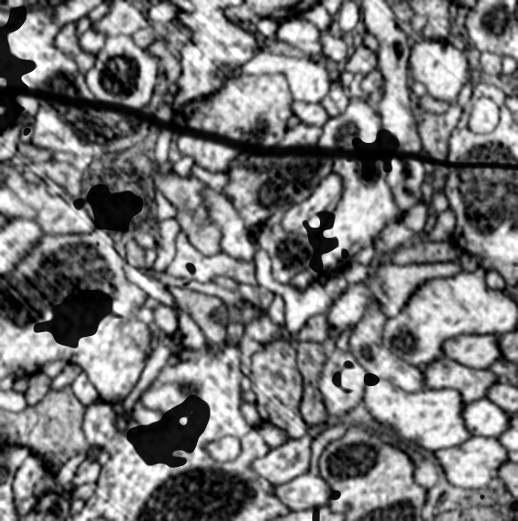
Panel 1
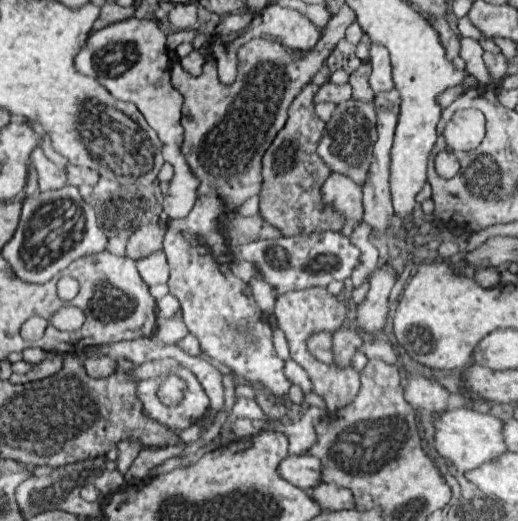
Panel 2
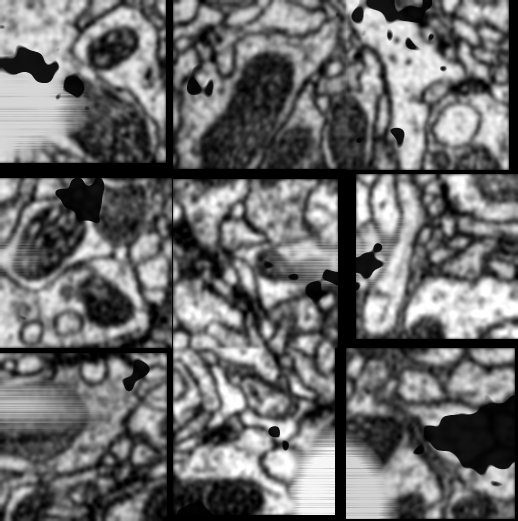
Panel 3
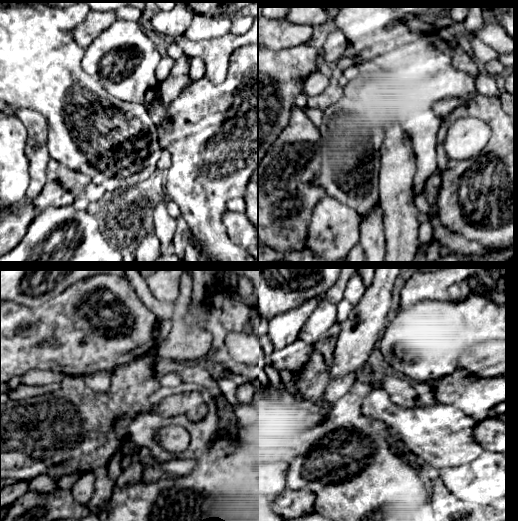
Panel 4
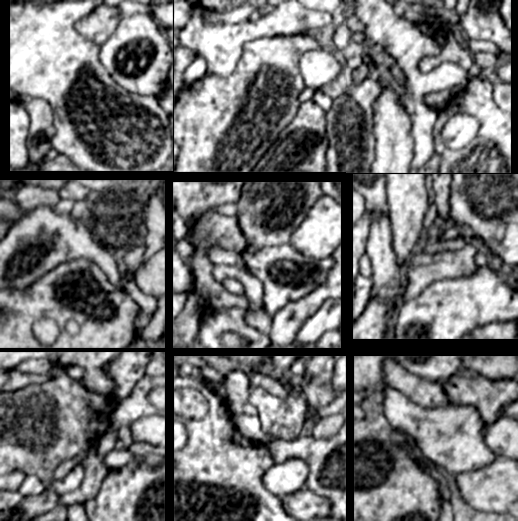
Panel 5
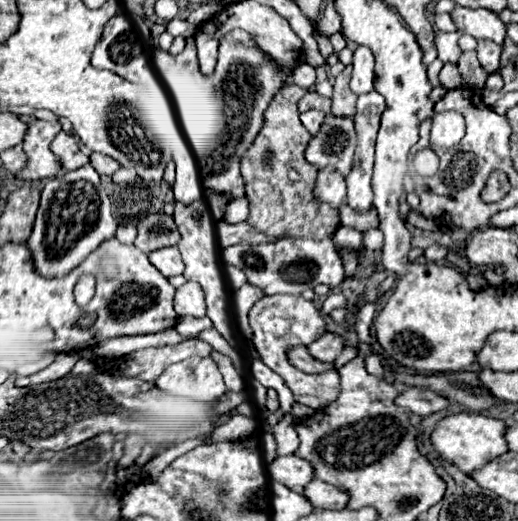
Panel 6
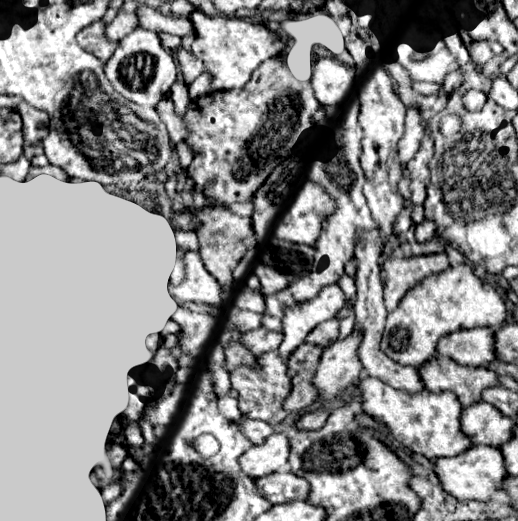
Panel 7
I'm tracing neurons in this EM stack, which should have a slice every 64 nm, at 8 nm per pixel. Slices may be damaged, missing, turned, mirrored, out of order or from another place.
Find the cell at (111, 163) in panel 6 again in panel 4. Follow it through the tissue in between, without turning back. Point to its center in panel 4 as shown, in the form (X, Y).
(74, 182)

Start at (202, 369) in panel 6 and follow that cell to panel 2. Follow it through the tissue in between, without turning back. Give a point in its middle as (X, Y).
(196, 406)

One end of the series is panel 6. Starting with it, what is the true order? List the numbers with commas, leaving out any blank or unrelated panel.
6, 2, 3, 4, 5, 7, 1

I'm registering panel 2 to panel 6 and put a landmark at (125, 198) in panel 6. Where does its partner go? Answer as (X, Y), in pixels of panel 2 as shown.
(111, 209)

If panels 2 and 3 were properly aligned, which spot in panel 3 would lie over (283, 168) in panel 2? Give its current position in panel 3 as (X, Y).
(283, 163)

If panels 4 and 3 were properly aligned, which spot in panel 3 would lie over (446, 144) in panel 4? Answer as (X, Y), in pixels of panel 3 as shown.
(439, 132)

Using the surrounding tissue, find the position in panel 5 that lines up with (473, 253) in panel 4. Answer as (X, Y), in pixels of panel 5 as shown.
(479, 233)

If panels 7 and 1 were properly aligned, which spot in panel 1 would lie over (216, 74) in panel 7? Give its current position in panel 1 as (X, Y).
(200, 78)

